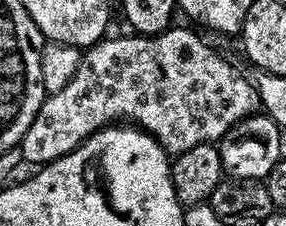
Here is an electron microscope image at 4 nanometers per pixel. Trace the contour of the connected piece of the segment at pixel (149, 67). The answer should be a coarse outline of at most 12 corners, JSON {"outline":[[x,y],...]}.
{"outline":[[186,27],[104,37],[40,105],[27,164],[107,125],[173,157],[258,92]]}

